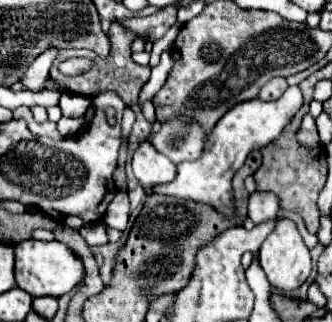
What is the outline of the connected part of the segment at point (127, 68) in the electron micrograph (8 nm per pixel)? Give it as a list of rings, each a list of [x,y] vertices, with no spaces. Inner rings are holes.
[[[113,21],[111,23],[111,31],[109,31],[109,39],[111,39],[111,53],[109,57],[105,59],[99,59],[97,55],[93,55],[91,51],[77,51],[75,49],[64,49],[59,52],[56,61],[53,61],[53,67],[50,69],[49,77],[63,89],[63,91],[71,91],[71,93],[79,93],[79,95],[85,95],[85,97],[93,97],[101,91],[115,91],[127,105],[135,105],[137,103],[137,97],[139,97],[139,91],[141,87],[149,81],[149,75],[151,75],[151,67],[141,67],[137,65],[133,59],[131,59],[131,43],[137,39],[137,33],[125,29],[119,21]],[[72,57],[87,57],[93,61],[93,67],[83,73],[83,77],[65,77],[61,71],[59,71],[59,63]]]

